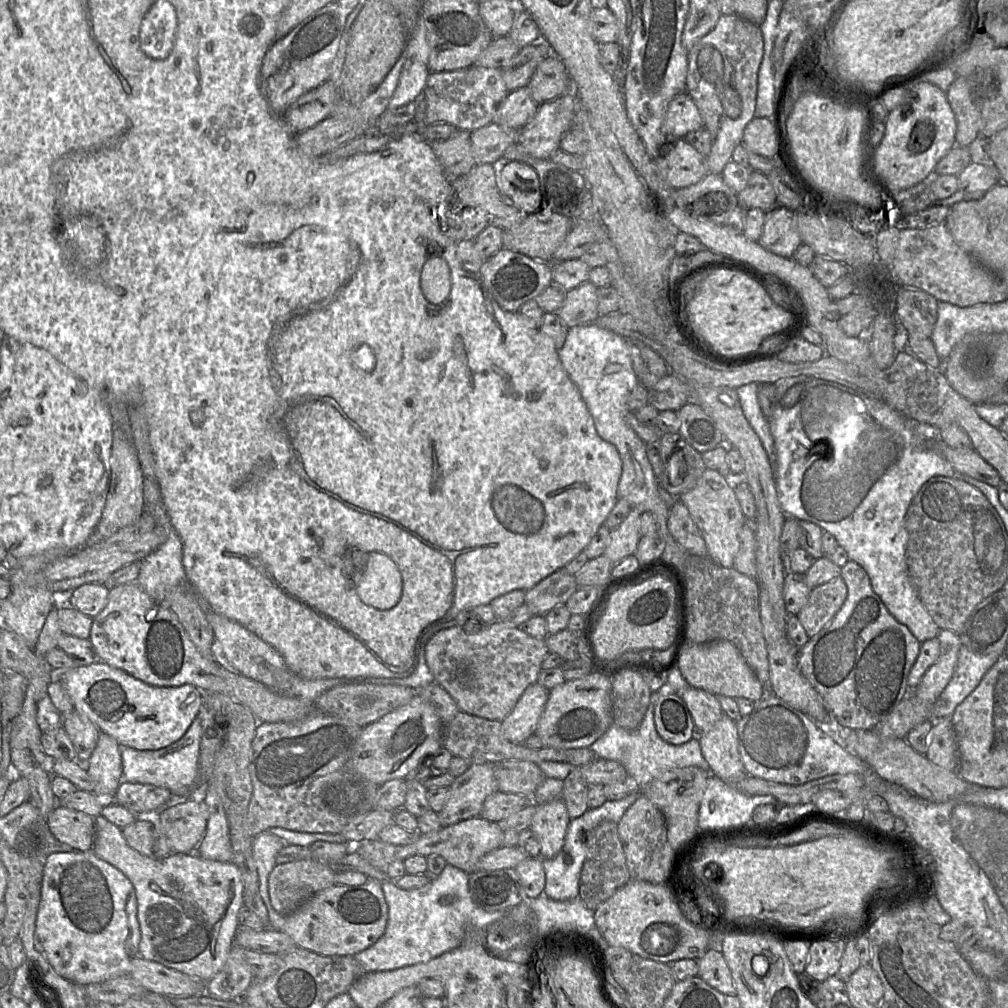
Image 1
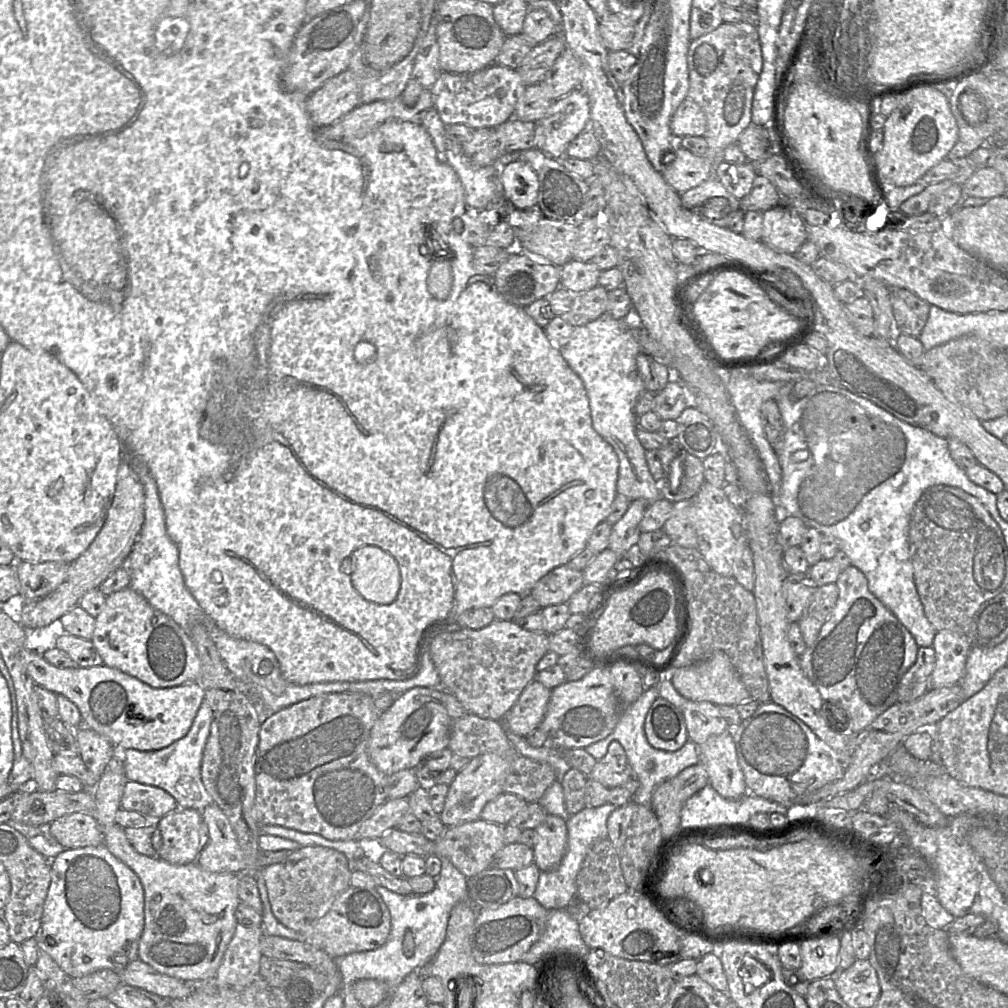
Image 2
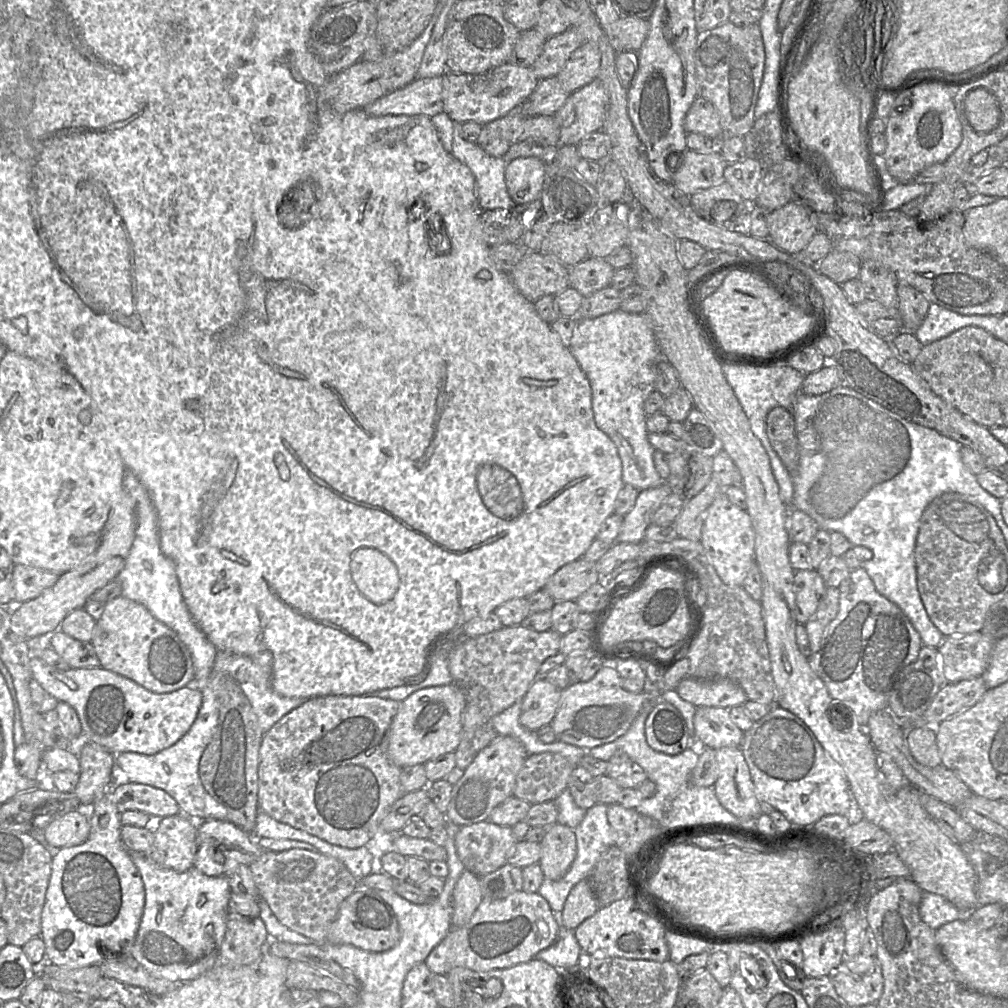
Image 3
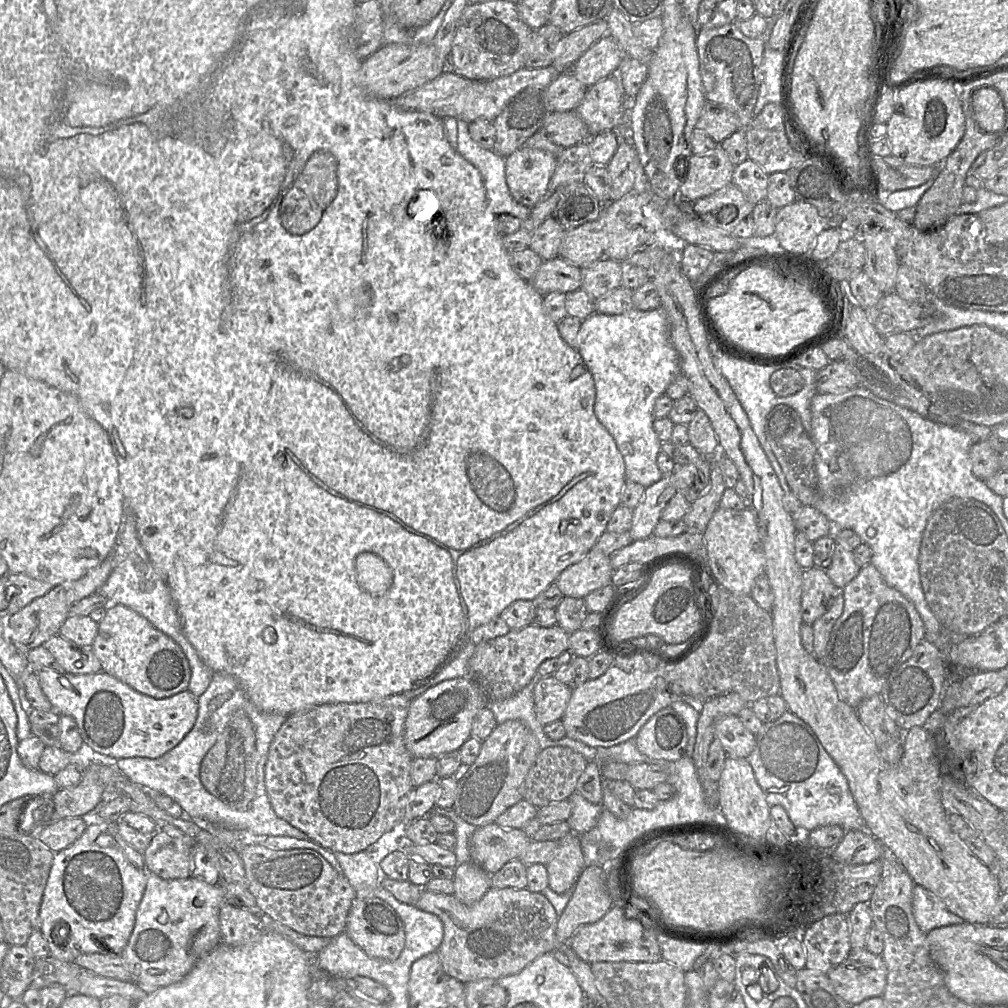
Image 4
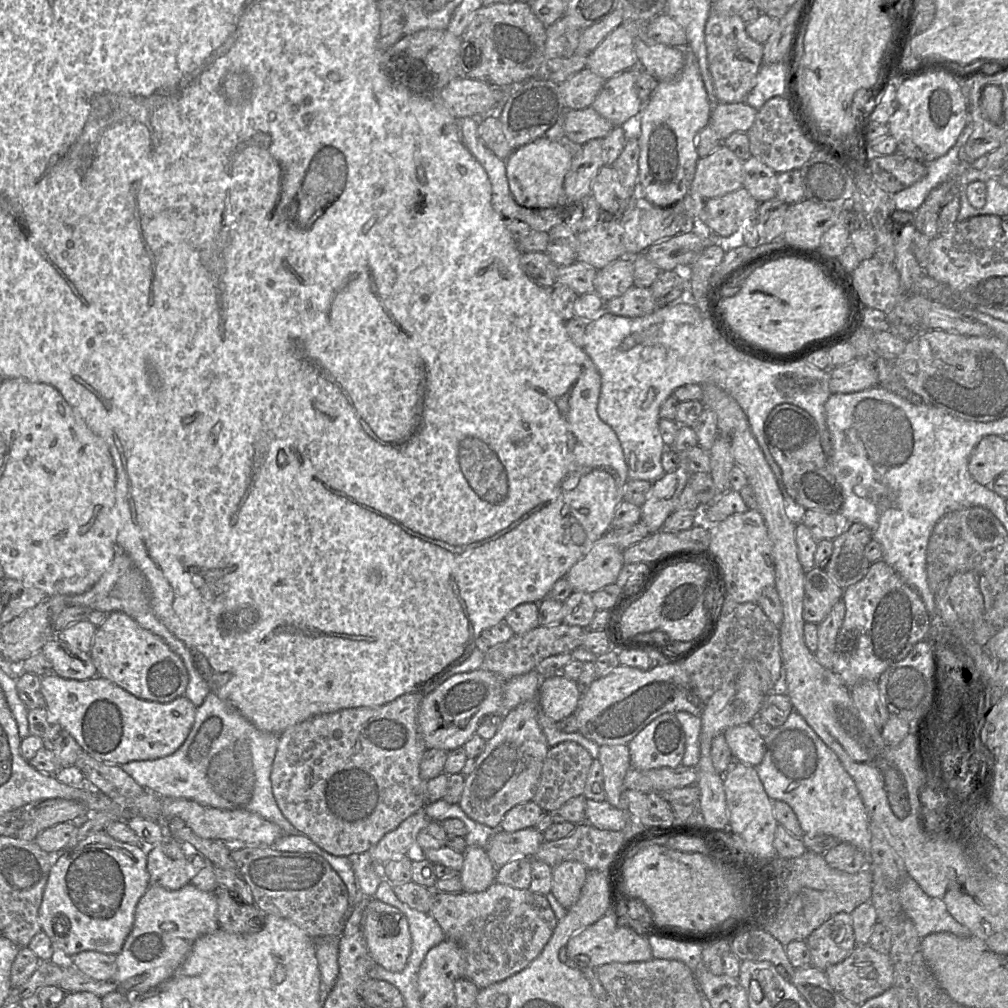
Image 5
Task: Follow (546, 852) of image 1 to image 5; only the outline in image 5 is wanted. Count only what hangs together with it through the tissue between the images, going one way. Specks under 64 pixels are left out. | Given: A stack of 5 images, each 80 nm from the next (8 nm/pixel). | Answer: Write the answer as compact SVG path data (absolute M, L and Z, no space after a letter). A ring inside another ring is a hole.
M565 861L553 867L551 893L564 908L569 909L577 902L587 871L578 861Z

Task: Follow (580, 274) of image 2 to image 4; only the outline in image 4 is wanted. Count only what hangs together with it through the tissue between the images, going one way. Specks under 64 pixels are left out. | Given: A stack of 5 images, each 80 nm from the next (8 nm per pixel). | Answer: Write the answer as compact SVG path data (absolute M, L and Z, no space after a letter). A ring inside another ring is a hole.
M602 258L591 266L582 268L581 289L596 300L609 291L621 287L624 266L622 262Z

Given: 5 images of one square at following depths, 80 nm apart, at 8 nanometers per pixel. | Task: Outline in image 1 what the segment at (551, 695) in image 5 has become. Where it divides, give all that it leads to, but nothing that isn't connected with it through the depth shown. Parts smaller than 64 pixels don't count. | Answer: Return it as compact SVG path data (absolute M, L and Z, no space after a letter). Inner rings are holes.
M538 683L525 689L513 710L501 721L503 735L508 741L521 744L535 734L549 691Z

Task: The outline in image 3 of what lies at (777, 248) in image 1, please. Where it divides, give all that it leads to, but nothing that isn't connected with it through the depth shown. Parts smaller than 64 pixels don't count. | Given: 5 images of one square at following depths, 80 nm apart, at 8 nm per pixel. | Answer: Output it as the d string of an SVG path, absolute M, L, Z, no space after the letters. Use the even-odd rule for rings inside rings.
M793 201L769 212L767 226L771 242L792 255L801 255L818 232L811 210Z

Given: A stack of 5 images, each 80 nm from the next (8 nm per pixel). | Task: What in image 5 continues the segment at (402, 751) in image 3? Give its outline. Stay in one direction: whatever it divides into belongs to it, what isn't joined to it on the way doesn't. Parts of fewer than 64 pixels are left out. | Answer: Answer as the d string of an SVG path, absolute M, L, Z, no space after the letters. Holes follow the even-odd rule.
M479 668L472 672L458 673L440 683L422 699L418 712L418 729L427 749L452 751L464 744L476 734L476 730L487 715L504 715L503 710L503 679L485 669Z

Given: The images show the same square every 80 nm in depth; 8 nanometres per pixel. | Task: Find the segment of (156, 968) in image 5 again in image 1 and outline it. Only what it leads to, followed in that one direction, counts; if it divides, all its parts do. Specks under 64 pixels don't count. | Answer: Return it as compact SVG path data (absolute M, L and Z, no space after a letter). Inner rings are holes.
M99 815L97 818L95 818L95 839L93 851L98 857L118 868L134 886L137 900L137 917L141 931L141 939L139 943L139 956L141 958L160 963L168 968L178 970L192 977L199 977L205 982L211 980L223 968L228 959L231 947L234 944L234 938L239 928L238 913L243 906L243 882L240 871L233 862L223 863L203 859L196 854L197 849L194 851L194 853L173 853L164 859L151 859L132 849L124 838L122 829L109 822L103 815Z

